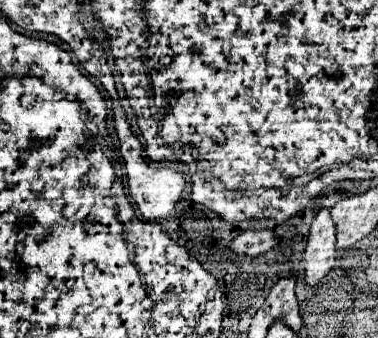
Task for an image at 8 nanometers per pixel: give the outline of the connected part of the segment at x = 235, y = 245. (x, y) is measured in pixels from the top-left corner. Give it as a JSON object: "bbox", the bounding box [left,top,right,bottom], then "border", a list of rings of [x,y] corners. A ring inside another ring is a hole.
{"bbox":[229,230,277,256],"border":[[[249,230],[239,234],[235,240],[229,242],[229,252],[235,256],[259,256],[271,250],[277,244],[277,238],[271,230]]]}

